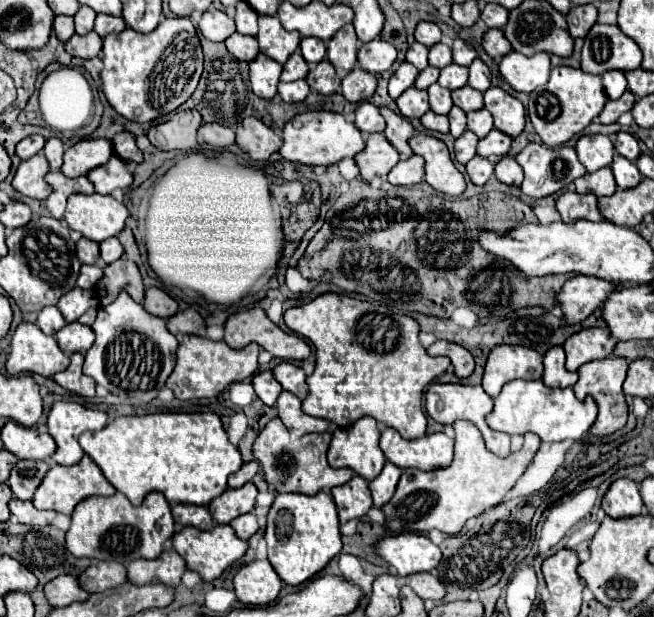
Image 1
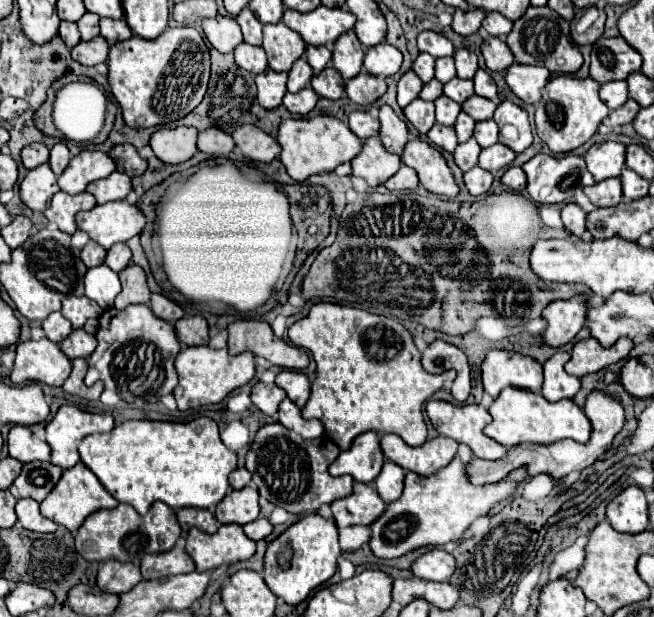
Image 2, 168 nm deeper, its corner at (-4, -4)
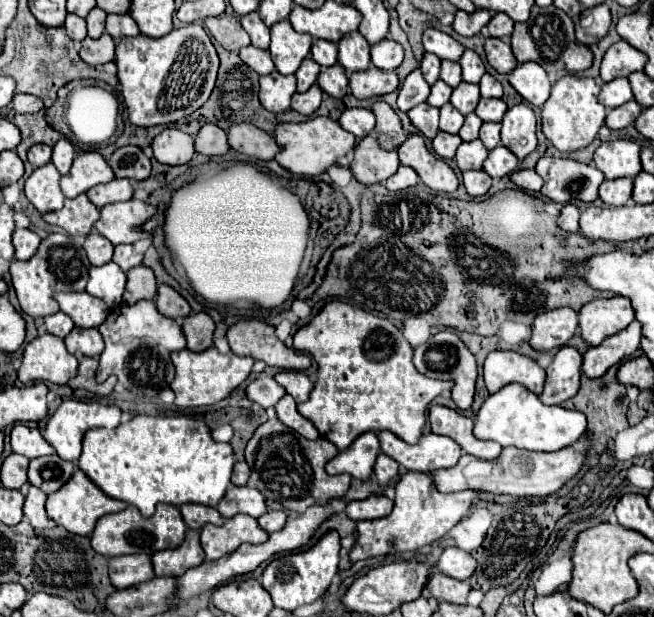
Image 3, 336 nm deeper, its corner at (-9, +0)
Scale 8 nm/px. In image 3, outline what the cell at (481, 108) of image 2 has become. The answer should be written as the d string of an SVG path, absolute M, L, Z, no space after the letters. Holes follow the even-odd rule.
M481 98L475 110L475 114L483 122L501 122L505 112L507 112L507 104L499 98Z

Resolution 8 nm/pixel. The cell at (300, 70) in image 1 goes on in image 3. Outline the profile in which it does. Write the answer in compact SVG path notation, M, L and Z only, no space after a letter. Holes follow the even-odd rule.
M305 58L305 60L301 62L301 66L297 68L297 72L295 72L295 78L297 78L297 92L309 90L309 86L317 80L319 70L321 70L321 66L317 66L317 62L313 62L311 58Z

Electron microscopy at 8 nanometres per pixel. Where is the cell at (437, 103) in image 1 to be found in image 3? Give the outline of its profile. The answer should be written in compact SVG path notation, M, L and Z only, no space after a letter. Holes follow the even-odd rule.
M447 102L445 106L441 106L439 130L449 132L449 134L457 134L461 126L463 126L463 116L455 110L455 106L451 106L451 102Z

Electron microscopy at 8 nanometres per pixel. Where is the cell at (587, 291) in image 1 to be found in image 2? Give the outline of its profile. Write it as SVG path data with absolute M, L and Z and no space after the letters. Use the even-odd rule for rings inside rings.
M582 296L570 300L556 300L548 304L542 312L542 318L546 320L542 342L552 348L568 344L586 324L586 310L588 302Z

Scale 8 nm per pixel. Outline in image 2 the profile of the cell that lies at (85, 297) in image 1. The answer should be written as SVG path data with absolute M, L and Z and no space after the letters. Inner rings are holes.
M70 296L70 298L64 298L60 312L64 318L70 320L72 328L82 328L88 318L98 318L102 314L102 308L86 296L82 298Z

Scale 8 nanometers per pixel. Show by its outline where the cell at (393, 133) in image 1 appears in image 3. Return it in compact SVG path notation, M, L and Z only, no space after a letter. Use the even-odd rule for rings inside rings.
M375 102L371 110L377 116L375 138L379 140L379 144L385 150L397 150L401 146L401 142L405 142L405 138L407 138L397 112L387 102Z

